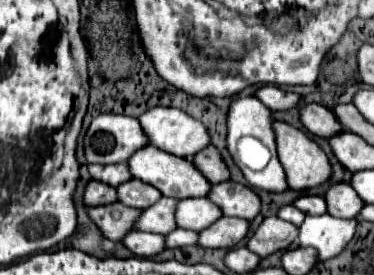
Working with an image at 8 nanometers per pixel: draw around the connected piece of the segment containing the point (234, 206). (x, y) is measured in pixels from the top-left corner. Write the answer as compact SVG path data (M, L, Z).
M234 181L218 183L212 187L208 197L228 217L242 217L242 219L252 221L260 213L260 197L256 195L254 189L242 183L234 183Z

